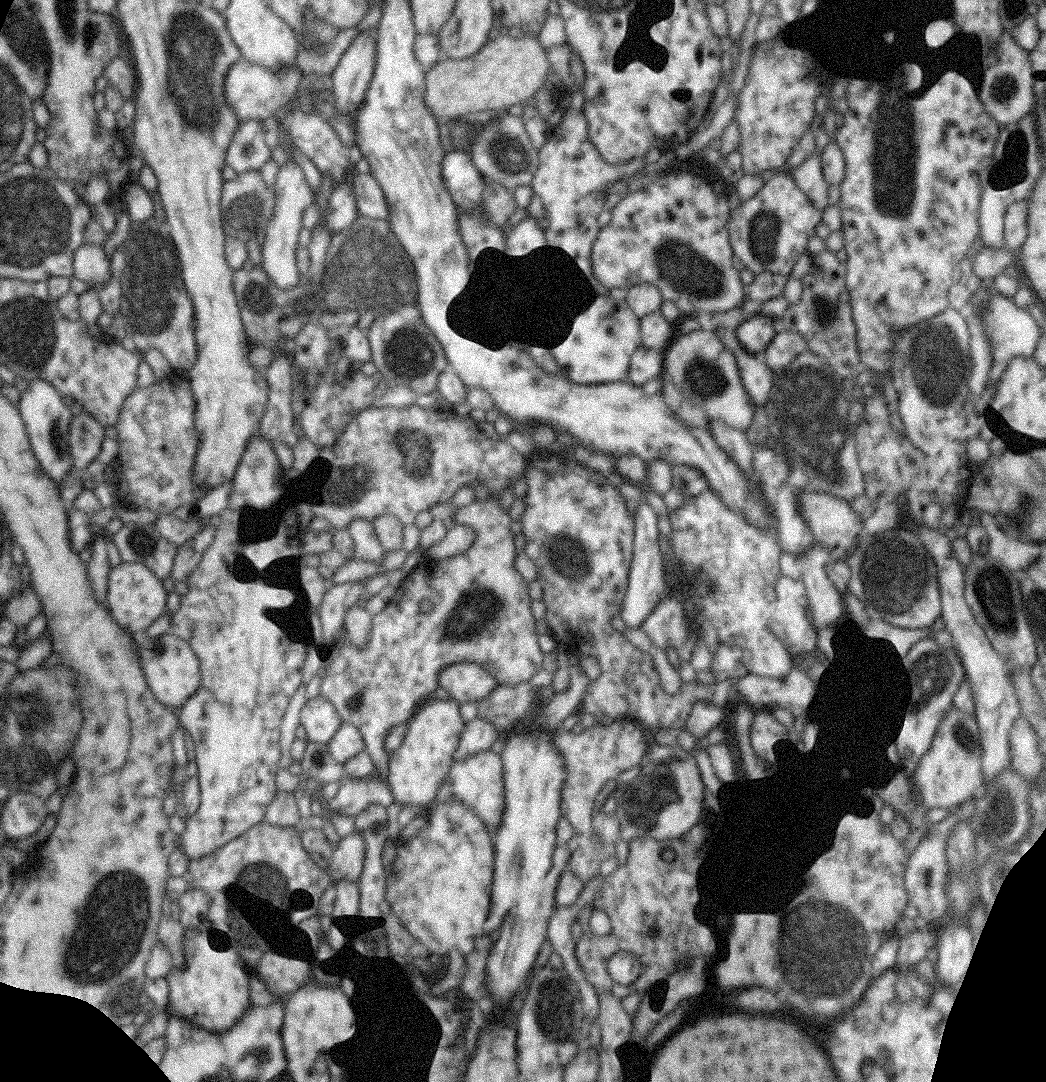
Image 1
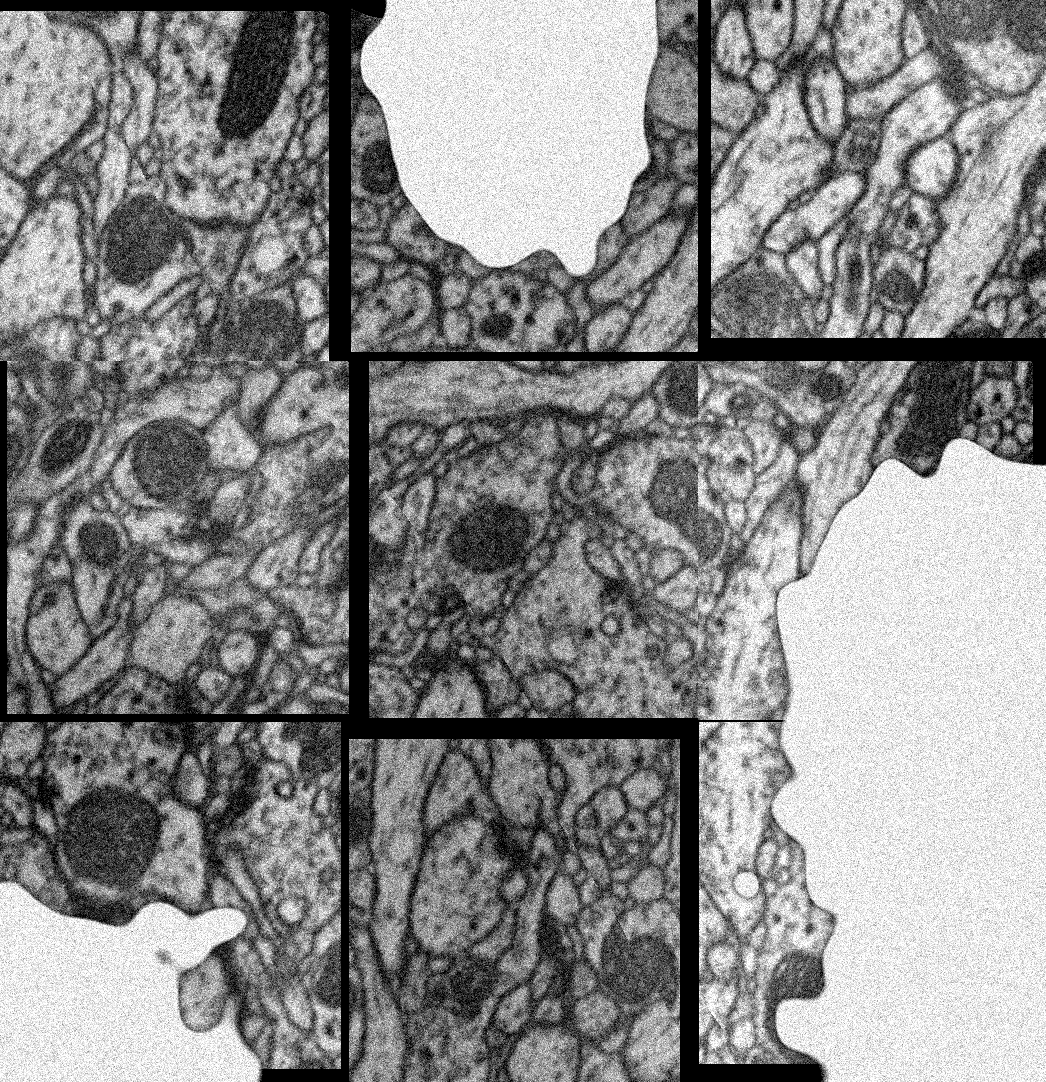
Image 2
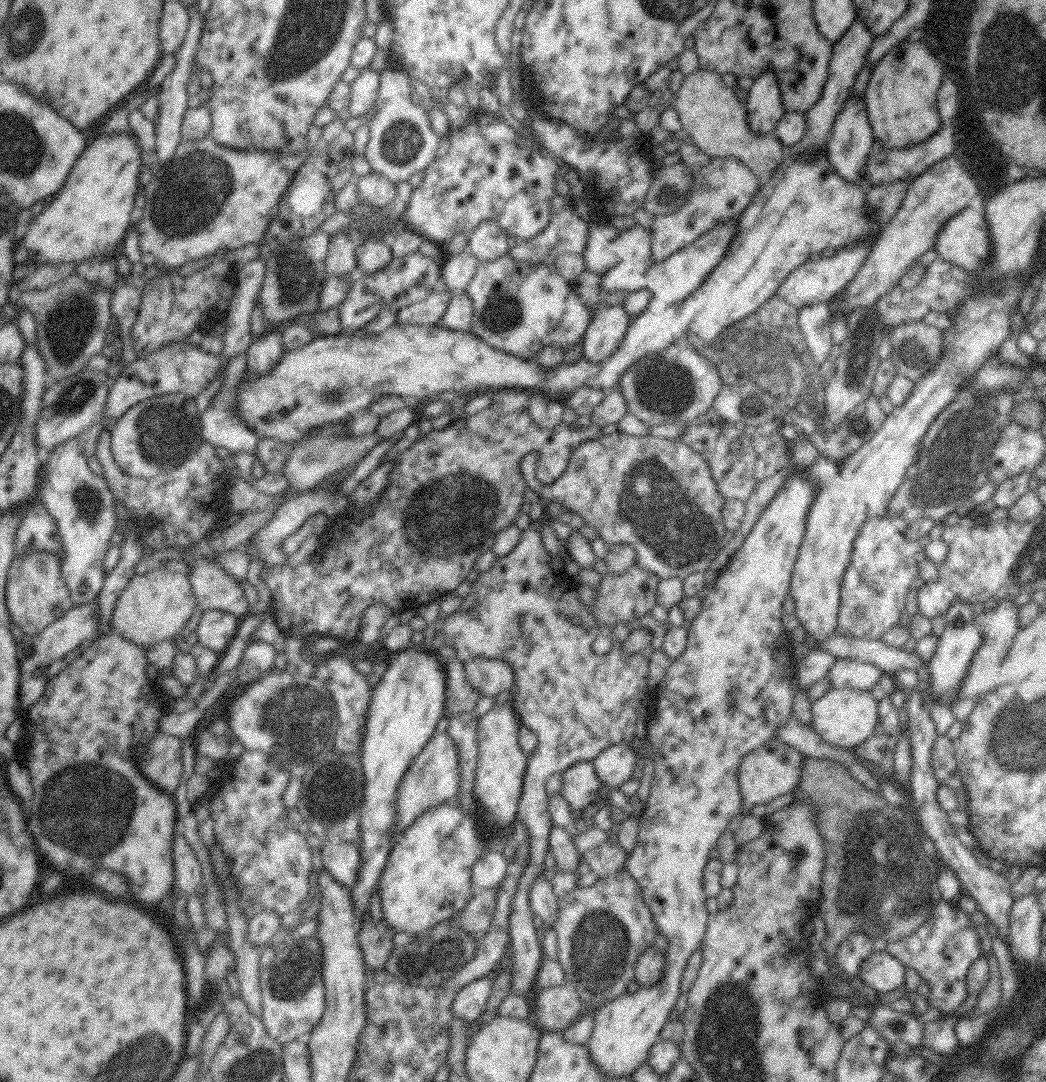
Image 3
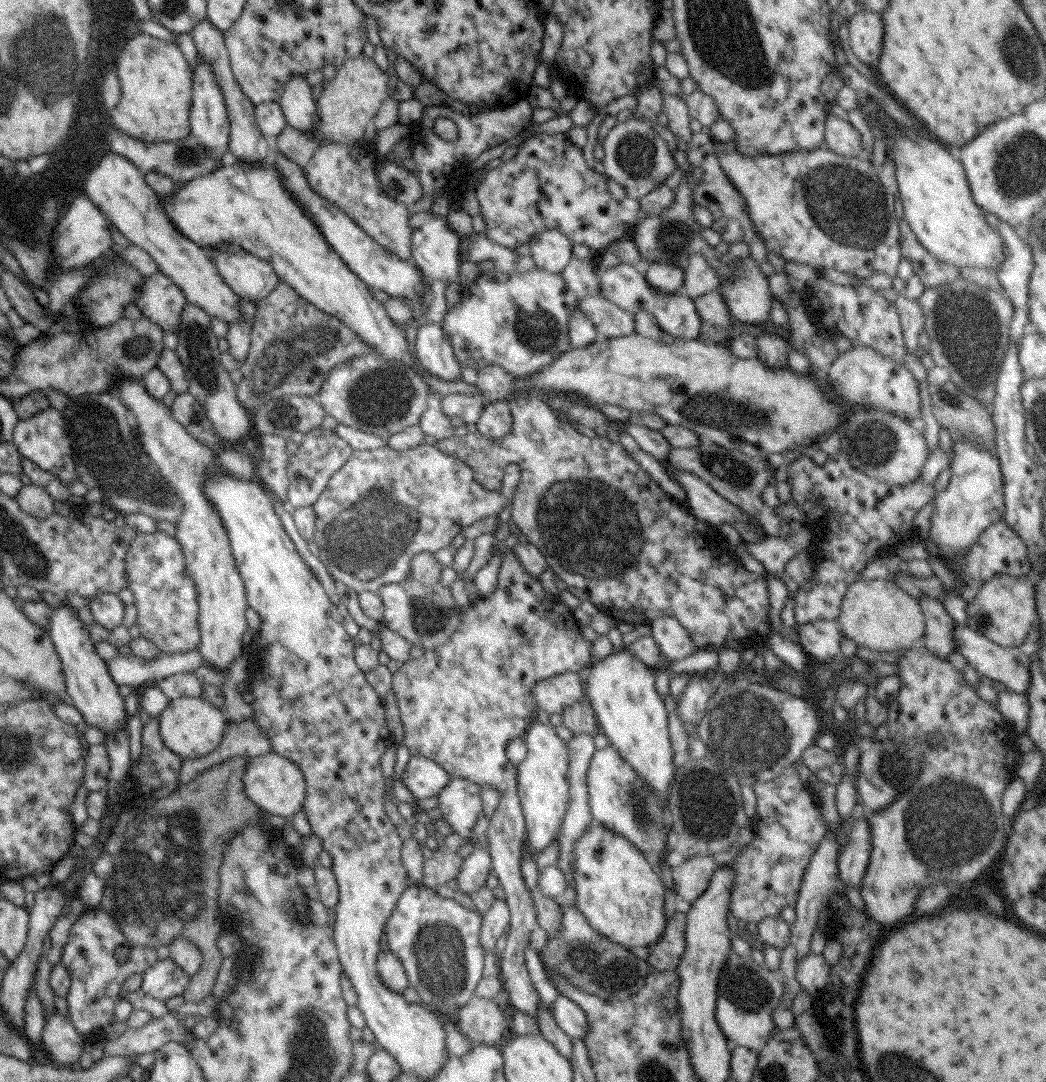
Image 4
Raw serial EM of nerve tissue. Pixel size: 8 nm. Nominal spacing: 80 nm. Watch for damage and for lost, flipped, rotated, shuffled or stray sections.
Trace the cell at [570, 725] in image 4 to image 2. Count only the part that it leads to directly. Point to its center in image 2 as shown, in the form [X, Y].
[501, 689]

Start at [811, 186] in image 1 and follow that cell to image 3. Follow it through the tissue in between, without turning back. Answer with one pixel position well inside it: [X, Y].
[363, 92]

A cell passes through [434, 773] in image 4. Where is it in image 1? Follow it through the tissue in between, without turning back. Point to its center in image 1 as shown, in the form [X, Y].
[320, 718]

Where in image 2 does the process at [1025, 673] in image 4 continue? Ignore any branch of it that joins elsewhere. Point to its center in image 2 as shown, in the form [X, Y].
[107, 656]

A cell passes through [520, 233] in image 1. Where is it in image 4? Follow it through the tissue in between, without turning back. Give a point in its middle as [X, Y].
[434, 247]

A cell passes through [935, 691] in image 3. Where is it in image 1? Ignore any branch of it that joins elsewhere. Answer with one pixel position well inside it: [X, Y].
[47, 422]

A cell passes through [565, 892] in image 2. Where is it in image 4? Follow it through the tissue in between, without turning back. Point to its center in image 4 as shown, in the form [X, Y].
[494, 921]

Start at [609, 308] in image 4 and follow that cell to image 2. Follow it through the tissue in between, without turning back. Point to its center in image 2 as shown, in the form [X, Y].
[407, 345]

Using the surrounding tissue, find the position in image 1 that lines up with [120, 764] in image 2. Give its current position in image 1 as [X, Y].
[833, 880]

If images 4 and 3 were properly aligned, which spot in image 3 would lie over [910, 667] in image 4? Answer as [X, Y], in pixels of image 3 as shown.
[126, 656]

